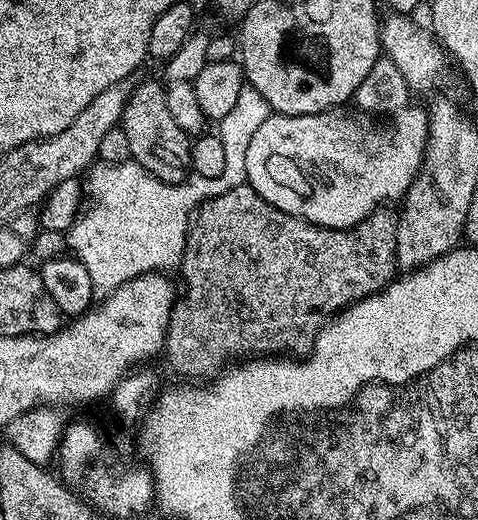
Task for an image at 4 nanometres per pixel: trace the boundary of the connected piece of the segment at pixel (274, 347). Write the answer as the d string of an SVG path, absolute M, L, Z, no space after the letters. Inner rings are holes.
M247 183L235 187L231 191L223 191L223 195L215 195L210 201L204 201L193 219L189 223L185 250L181 256L179 274L185 284L185 294L178 296L173 302L171 319L165 336L165 348L163 357L169 360L169 365L181 376L181 379L212 379L222 372L234 359L249 359L254 355L296 355L306 356L313 350L313 343L320 333L322 325L327 319L342 309L348 309L357 301L377 293L389 286L394 280L397 264L397 219L392 208L382 207L374 213L368 213L363 220L352 225L350 229L328 229L322 225L312 225L301 217L293 217L289 213L279 211L273 205L268 205L260 195Z

